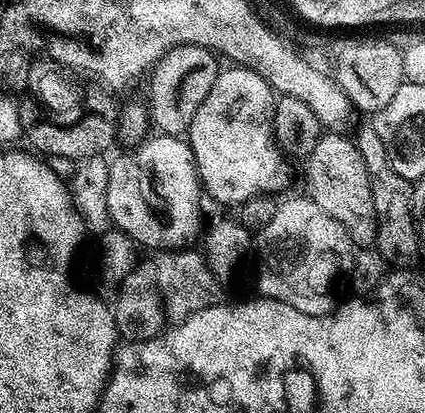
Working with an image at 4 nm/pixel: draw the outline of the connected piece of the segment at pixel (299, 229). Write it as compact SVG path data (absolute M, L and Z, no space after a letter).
M308 198L282 203L271 223L256 233L255 252L256 248L261 263L257 268L261 296L287 302L287 306L295 306L308 316L327 316L333 311L333 287L344 272L350 271L355 245L331 214L323 214Z

